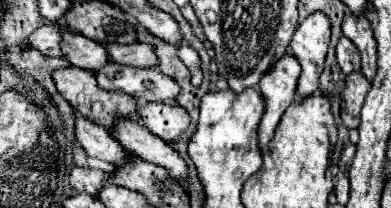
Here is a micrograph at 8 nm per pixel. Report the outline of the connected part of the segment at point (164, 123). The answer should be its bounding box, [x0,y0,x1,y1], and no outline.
[138,102,190,142]

